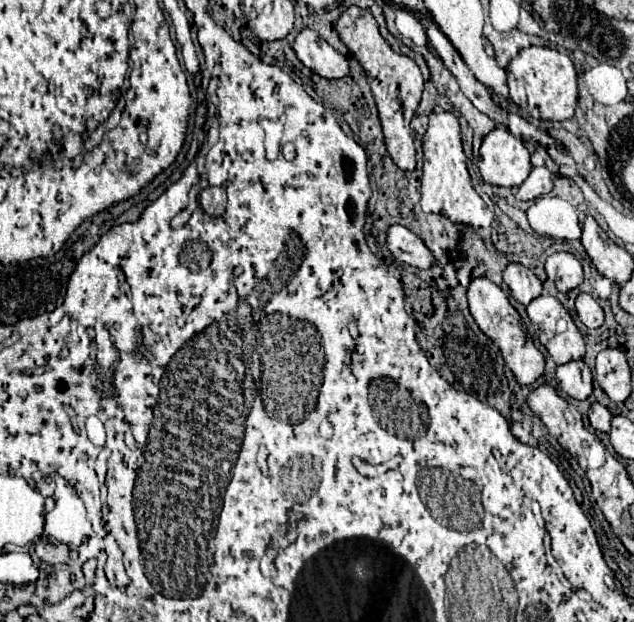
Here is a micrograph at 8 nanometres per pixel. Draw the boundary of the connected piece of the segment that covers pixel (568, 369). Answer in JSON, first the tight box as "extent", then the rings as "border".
{"extent":[556,361,592,399],"border":[[[570,361],[556,369],[560,387],[572,399],[588,399],[592,395],[592,371],[584,361]]]}

